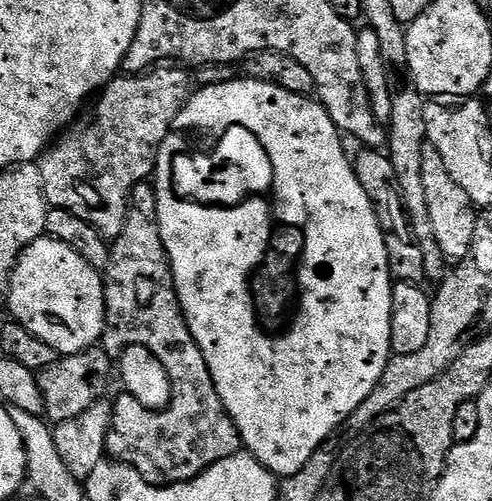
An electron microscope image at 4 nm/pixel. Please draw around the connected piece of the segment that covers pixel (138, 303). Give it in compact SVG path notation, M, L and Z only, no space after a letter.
M144 181L135 186L131 194L131 203L127 206L127 220L119 236L110 244L111 256L105 268L105 282L103 285L103 300L107 306L107 322L105 324L105 334L101 340L102 350L106 351L112 357L118 357L123 354L124 349L133 345L141 345L145 349L149 349L149 353L153 353L153 357L157 357L157 361L161 361L161 365L165 365L165 369L169 373L169 381L171 382L171 404L163 411L145 411L140 410L139 414L139 431L135 431L135 423L131 419L112 418L111 431L107 434L107 455L112 460L128 463L131 467L136 467L148 481L162 481L164 484L185 483L189 479L200 475L202 471L214 465L217 461L221 461L225 457L236 454L240 450L241 440L237 425L229 417L229 413L225 409L225 405L221 401L221 397L217 393L217 385L213 385L213 377L209 373L209 365L205 365L205 357L195 342L195 335L192 334L187 324L187 319L183 315L179 305L179 298L175 292L175 278L171 275L171 265L167 262L167 250L163 247L161 241L161 233L159 232L159 218L157 217L157 192L150 182Z

